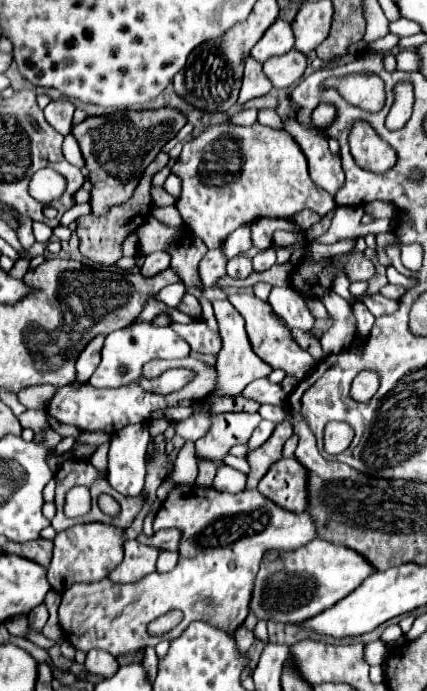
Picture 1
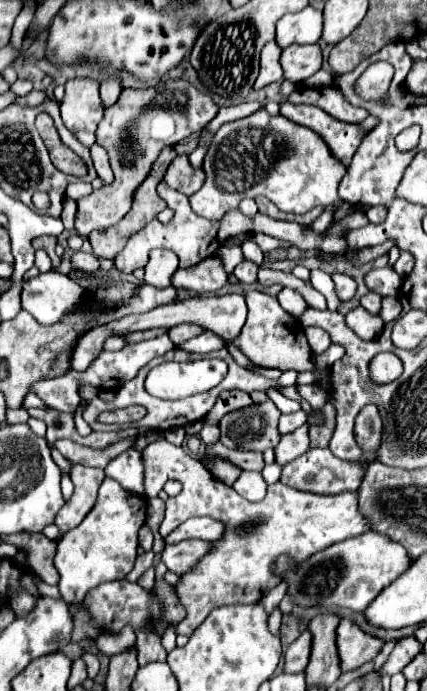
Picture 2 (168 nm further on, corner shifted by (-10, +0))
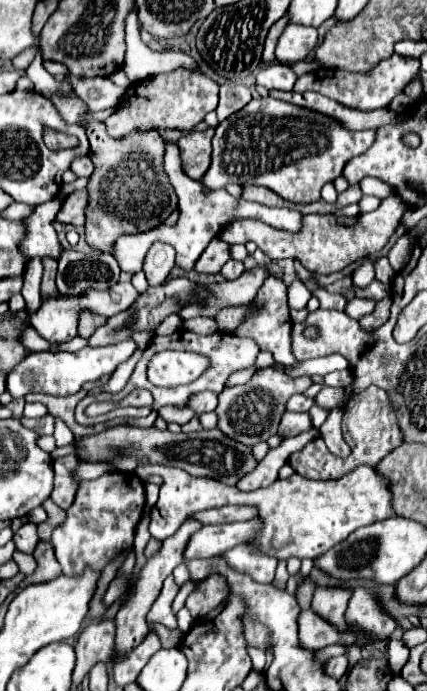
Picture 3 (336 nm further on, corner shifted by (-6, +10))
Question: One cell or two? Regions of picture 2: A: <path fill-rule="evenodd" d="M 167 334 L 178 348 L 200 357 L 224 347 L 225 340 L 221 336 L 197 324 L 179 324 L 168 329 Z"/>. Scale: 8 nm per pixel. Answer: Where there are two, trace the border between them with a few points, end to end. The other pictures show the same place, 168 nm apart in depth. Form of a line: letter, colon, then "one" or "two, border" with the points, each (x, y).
A: two, border (203, 329), (199, 334), (176, 345)

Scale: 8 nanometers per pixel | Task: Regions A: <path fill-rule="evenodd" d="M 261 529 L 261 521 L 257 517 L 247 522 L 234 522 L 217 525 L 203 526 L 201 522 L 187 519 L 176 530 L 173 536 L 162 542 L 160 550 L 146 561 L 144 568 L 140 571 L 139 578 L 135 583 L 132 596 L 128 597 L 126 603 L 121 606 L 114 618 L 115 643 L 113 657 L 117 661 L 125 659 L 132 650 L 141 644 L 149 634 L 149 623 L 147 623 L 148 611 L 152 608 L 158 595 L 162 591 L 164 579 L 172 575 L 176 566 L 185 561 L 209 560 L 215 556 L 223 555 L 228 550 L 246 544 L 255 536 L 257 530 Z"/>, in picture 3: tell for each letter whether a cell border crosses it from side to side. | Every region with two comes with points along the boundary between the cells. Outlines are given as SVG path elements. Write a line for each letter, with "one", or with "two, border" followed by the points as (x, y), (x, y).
A: two, border (203, 526), (186, 540), (182, 551), (182, 559), (184, 561)

